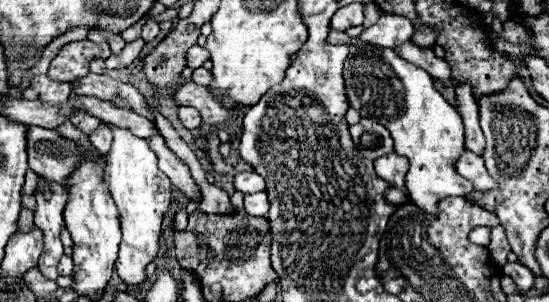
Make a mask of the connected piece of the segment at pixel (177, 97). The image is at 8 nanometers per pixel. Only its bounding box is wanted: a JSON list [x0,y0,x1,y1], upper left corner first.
[172,81,238,127]

